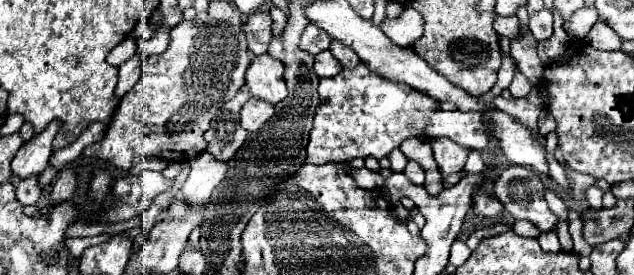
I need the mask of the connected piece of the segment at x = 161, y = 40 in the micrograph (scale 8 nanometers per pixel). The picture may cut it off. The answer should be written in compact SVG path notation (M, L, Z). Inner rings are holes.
M158 28L148 42L140 42L138 52L144 52L146 56L152 56L152 54L164 52L168 48L168 44L170 44L170 34L166 32L166 28Z

